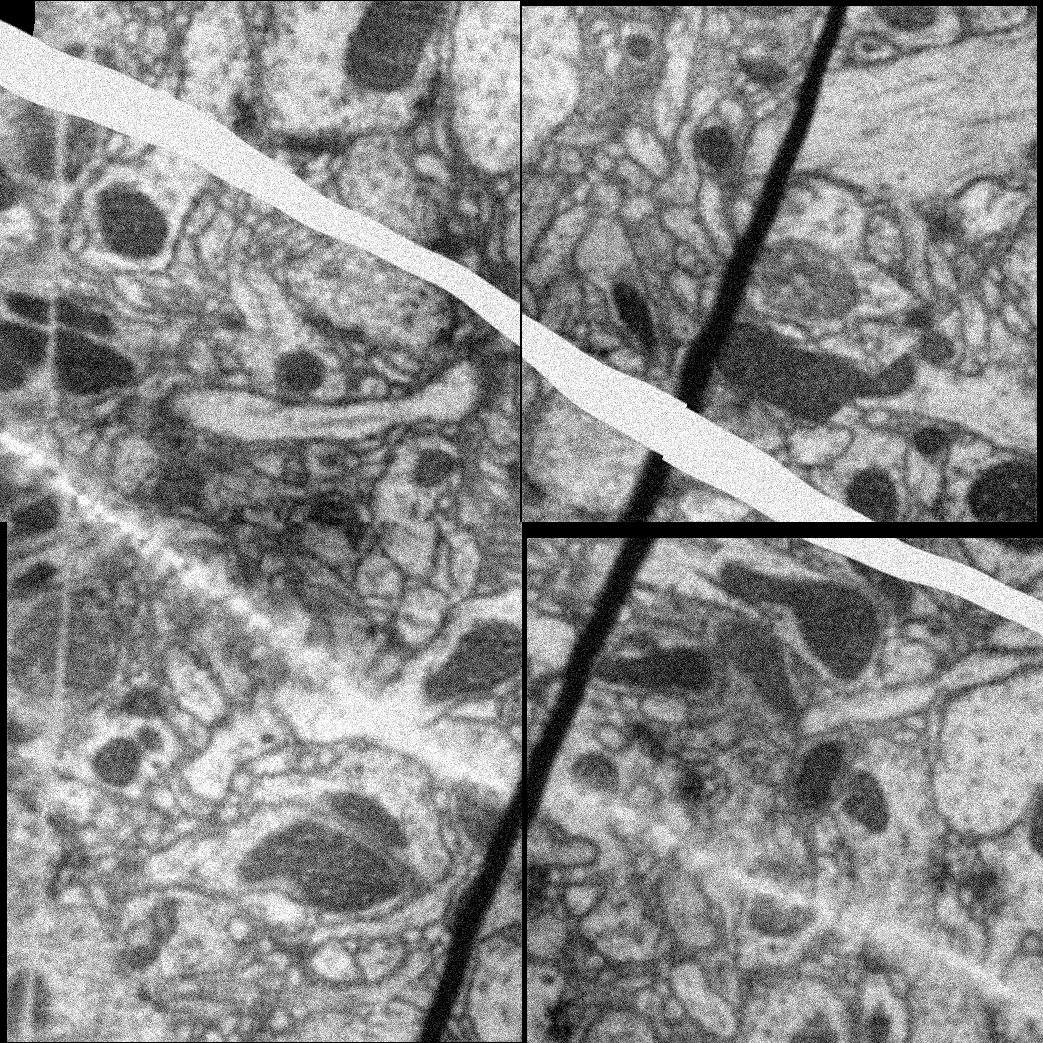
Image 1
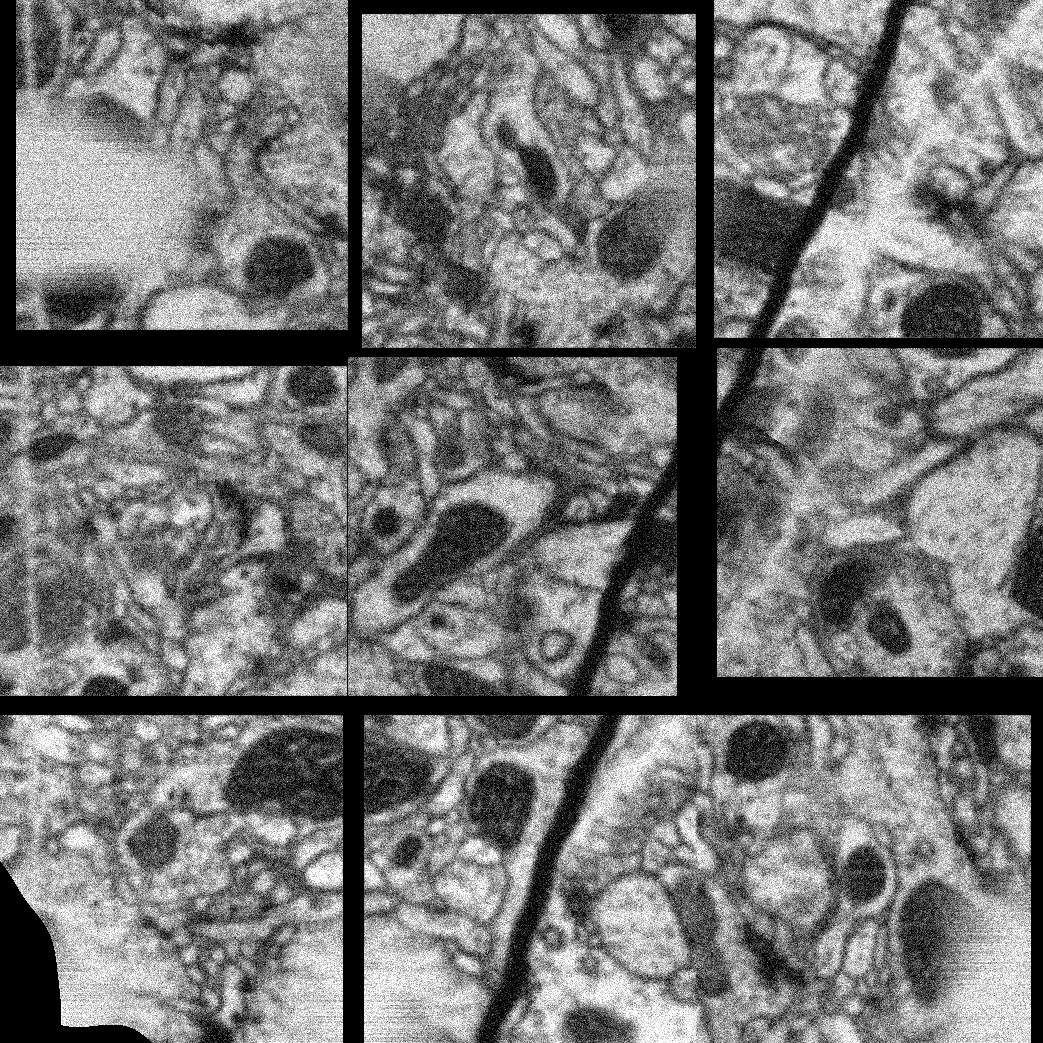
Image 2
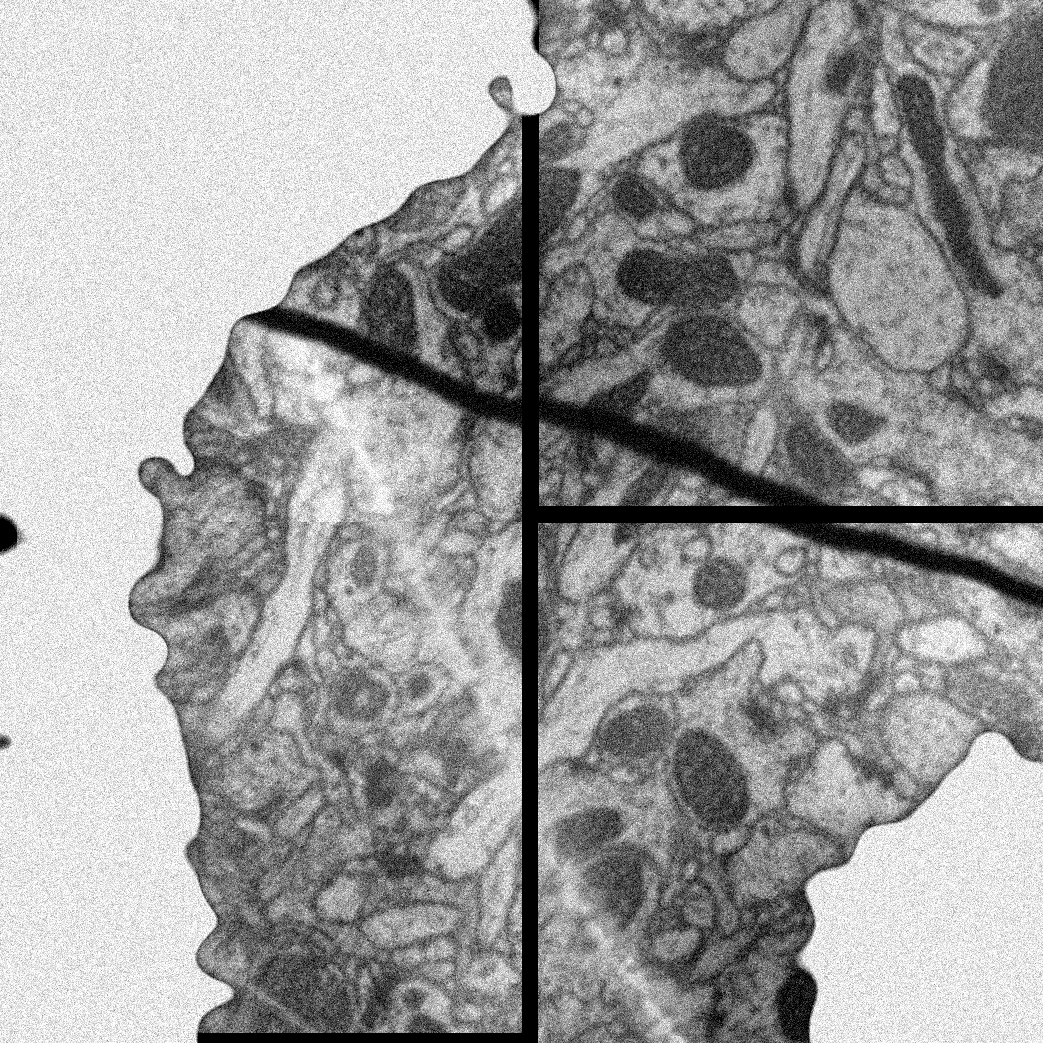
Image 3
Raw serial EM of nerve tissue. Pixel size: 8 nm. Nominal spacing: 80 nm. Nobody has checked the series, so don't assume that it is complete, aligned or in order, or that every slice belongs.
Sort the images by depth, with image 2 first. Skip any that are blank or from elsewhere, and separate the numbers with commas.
2, 1, 3

